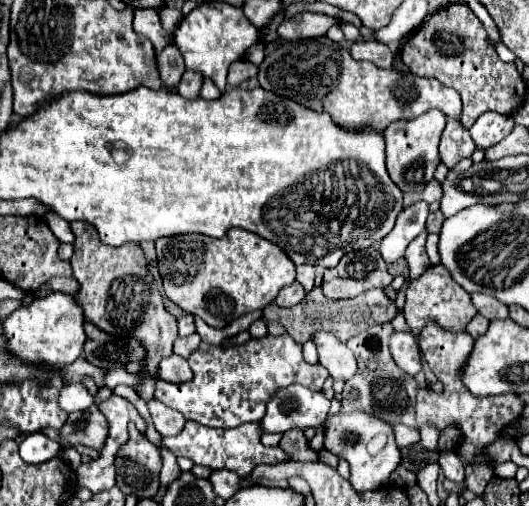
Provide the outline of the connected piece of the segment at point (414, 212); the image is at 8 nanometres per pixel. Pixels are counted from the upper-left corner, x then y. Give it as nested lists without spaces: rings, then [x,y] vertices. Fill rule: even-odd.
[[[421,200],[421,202],[407,206],[397,216],[395,228],[381,240],[381,248],[379,248],[379,252],[387,264],[393,264],[399,258],[403,258],[407,244],[425,230],[427,214],[429,214],[429,206],[427,206],[427,202]]]

